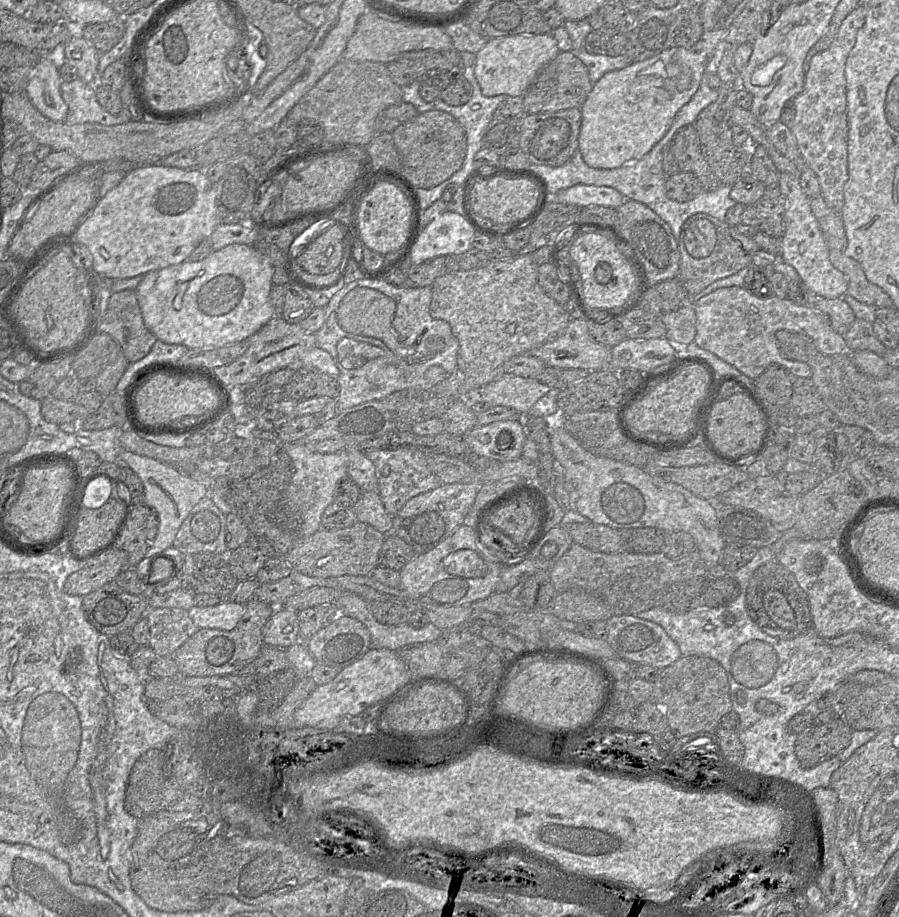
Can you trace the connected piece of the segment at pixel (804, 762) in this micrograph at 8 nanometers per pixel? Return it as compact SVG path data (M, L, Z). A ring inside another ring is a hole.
M841 717L825 724L815 724L797 736L795 754L799 764L803 768L812 768L837 756L849 746L852 732Z

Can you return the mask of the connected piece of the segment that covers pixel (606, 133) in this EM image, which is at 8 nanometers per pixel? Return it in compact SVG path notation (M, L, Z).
M675 47L625 68L607 72L594 83L581 107L582 125L579 151L585 163L595 169L613 169L643 158L668 132L678 111L697 91L703 74L713 66L706 53Z

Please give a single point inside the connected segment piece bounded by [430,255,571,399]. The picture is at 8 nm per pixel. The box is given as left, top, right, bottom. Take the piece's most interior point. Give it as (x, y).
(497, 311)

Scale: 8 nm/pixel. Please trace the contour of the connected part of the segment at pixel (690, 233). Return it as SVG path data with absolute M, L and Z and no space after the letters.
M705 213L694 214L685 221L678 238L678 246L680 252L678 279L692 296L713 282L751 266L753 256L760 249L753 238L739 233L735 226Z

